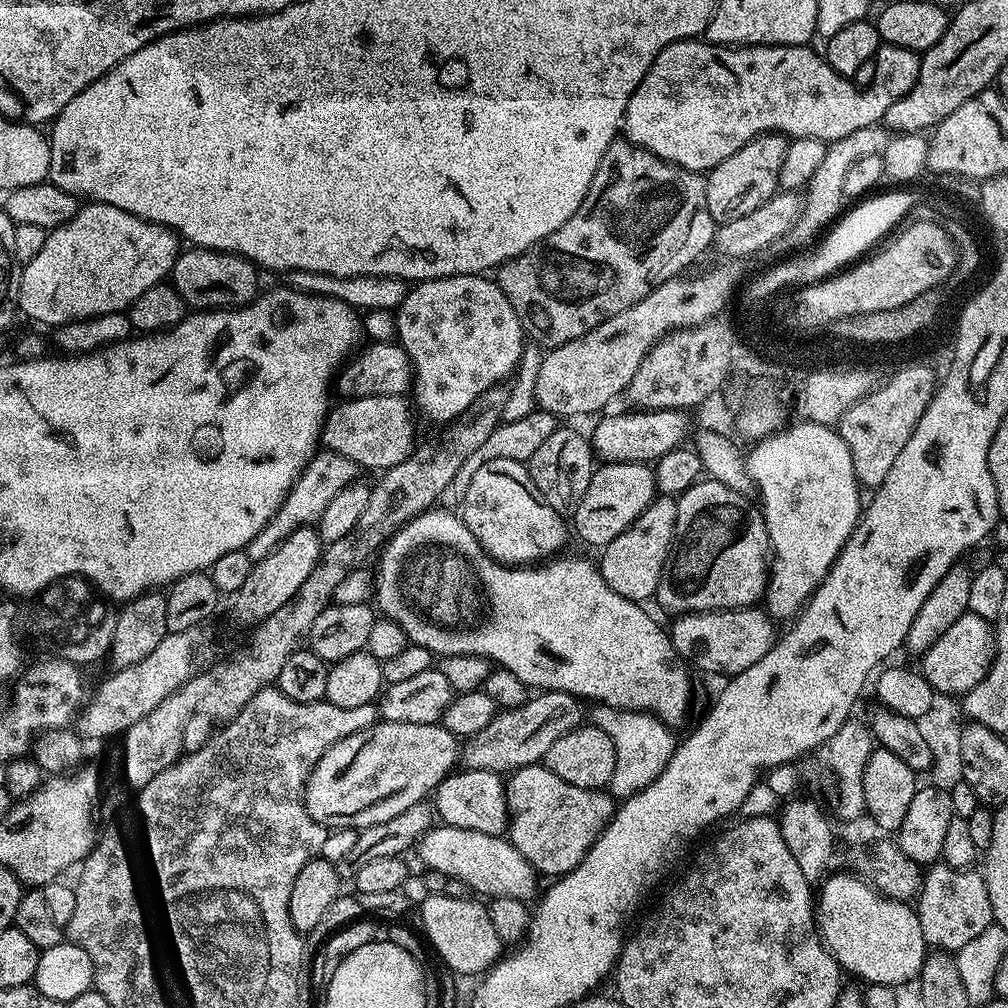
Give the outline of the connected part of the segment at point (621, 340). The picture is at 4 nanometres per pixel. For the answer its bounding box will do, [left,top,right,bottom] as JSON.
[536,263,741,416]

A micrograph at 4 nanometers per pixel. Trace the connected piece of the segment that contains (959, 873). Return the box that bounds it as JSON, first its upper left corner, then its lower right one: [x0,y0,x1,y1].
[916,862,994,952]

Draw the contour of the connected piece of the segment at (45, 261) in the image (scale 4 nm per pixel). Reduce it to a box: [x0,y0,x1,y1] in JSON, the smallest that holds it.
[19,203,181,326]

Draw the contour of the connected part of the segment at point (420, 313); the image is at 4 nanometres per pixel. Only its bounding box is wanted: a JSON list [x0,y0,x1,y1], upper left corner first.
[394,275,526,426]

